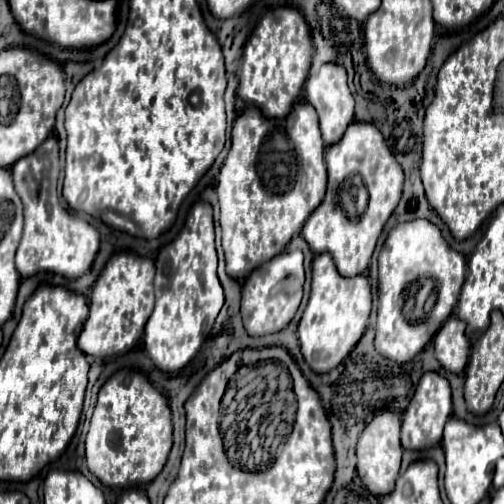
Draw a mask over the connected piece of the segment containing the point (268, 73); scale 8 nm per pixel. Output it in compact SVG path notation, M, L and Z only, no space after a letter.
M277 8L269 12L249 36L241 66L237 70L237 94L243 102L255 104L265 118L287 118L301 94L313 58L313 40L307 22L295 8Z

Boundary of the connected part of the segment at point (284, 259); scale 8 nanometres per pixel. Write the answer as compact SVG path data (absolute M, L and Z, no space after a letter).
M281 252L277 258L265 262L247 278L243 286L241 300L241 318L249 336L265 336L281 332L297 314L297 308L303 298L305 270L303 270L303 252Z

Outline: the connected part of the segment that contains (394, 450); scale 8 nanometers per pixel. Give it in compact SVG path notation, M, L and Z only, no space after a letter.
M381 412L377 414L369 426L363 430L357 442L357 474L365 488L373 496L385 496L391 494L397 474L399 474L399 464L401 464L401 442L399 442L399 432L401 432L401 418L395 412Z

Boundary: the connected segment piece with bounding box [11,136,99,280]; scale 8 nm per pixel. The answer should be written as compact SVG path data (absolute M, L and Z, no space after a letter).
M49 136L33 154L21 158L11 168L13 184L25 206L25 228L17 248L15 266L23 278L35 276L37 272L61 274L67 280L75 280L89 272L95 254L99 250L99 232L85 222L69 214L57 196L59 180L59 146L57 138Z

